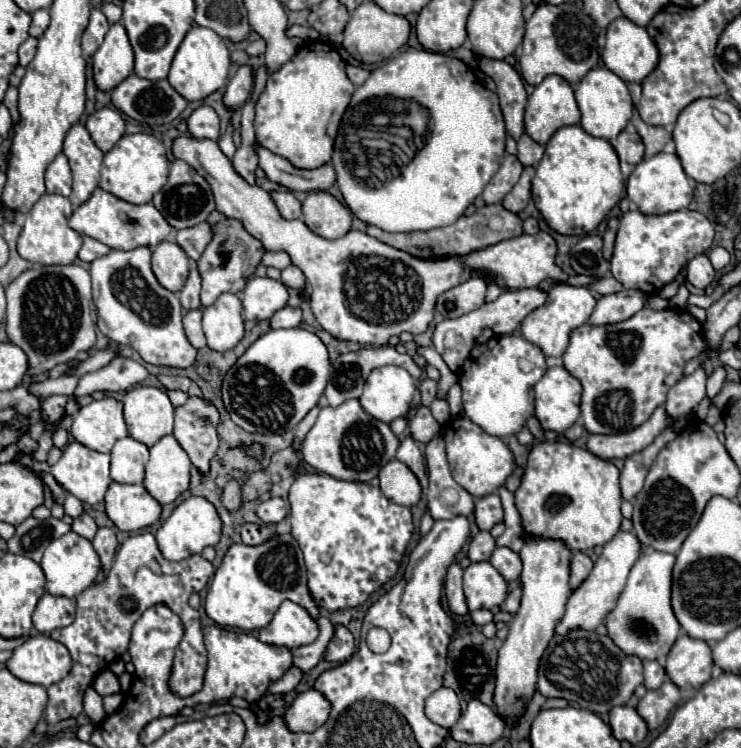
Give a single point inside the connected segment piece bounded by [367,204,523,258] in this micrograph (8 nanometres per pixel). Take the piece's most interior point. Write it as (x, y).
(470, 233)

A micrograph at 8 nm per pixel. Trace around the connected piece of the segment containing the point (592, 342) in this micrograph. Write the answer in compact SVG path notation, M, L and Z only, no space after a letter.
M641 308L629 320L607 326L581 326L571 334L569 348L563 354L563 366L583 384L581 418L583 426L591 434L619 434L629 432L635 426L649 420L653 410L665 404L667 392L683 378L683 366L699 356L703 350L703 328L701 324L681 308L651 310Z

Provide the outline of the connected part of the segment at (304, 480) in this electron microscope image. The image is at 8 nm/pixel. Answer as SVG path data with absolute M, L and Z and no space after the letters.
M303 462L297 464L295 482L289 488L289 504L291 536L303 550L309 592L321 610L335 612L361 606L397 574L415 530L407 506L387 500L371 484L343 482L327 474L307 472Z

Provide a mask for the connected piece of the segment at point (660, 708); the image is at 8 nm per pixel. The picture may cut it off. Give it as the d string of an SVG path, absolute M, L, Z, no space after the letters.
M667 680L663 682L661 688L649 690L639 700L637 712L645 718L649 728L659 728L677 704L679 704L679 688L671 680Z

